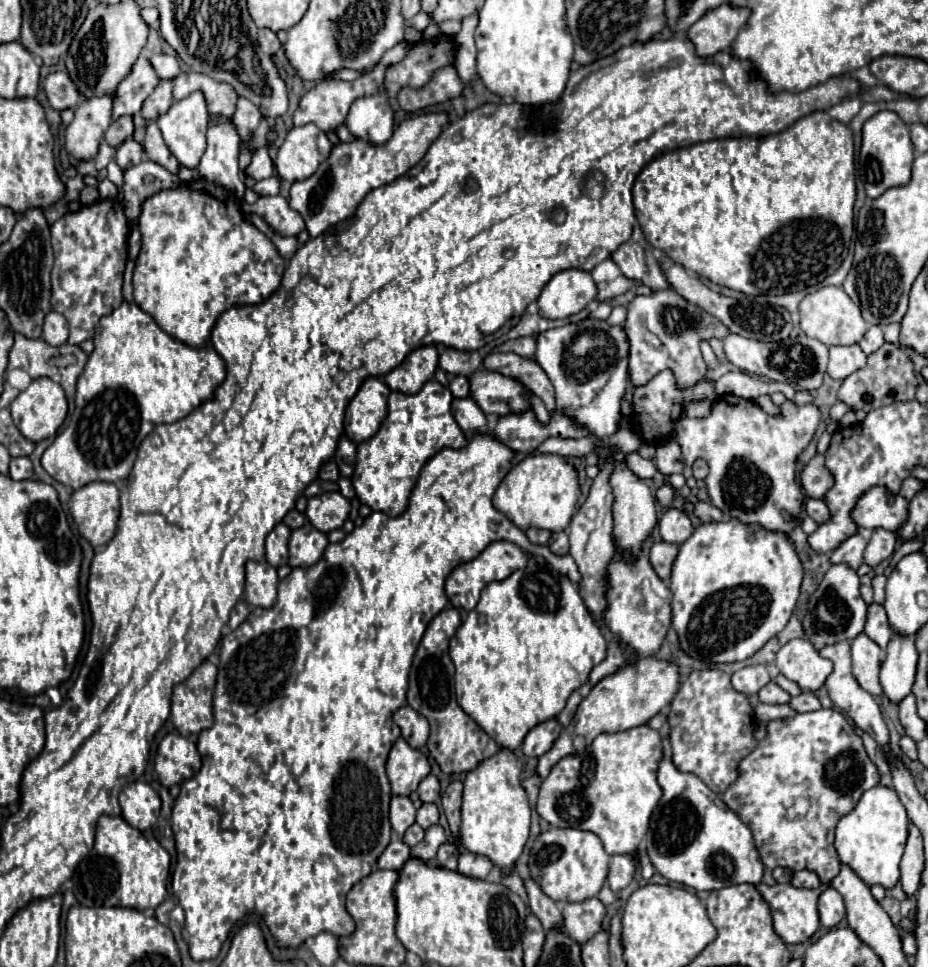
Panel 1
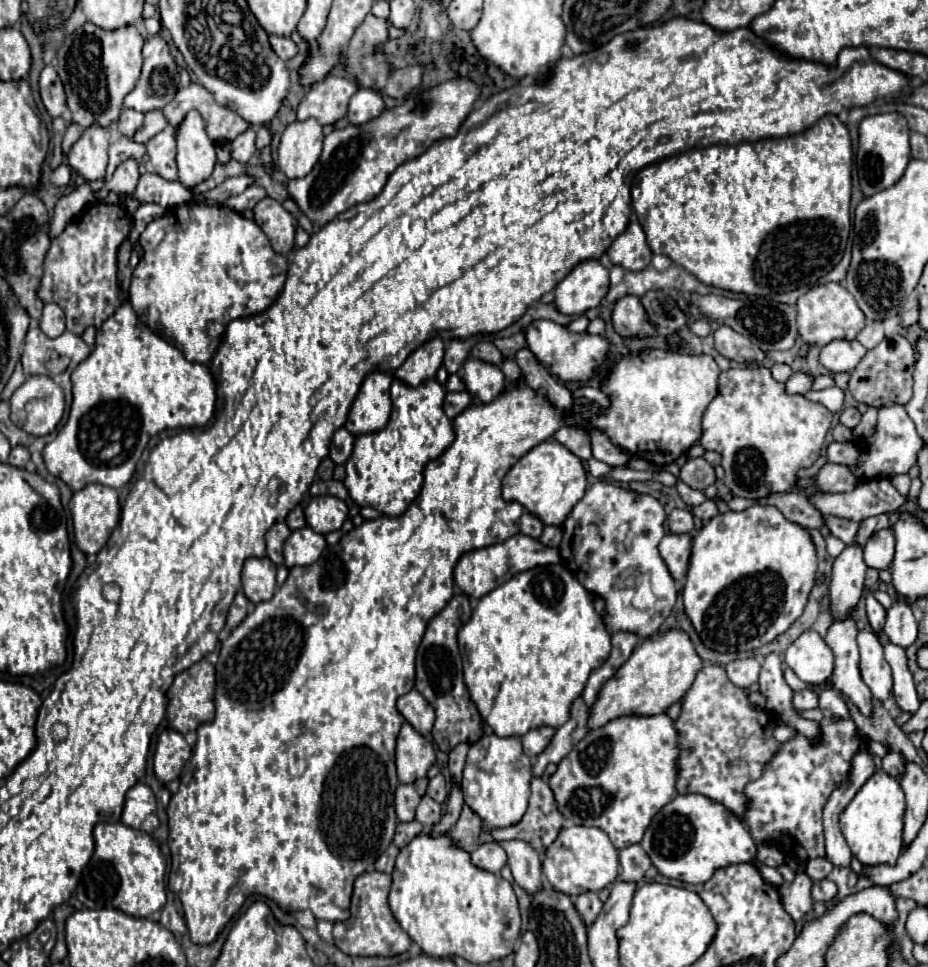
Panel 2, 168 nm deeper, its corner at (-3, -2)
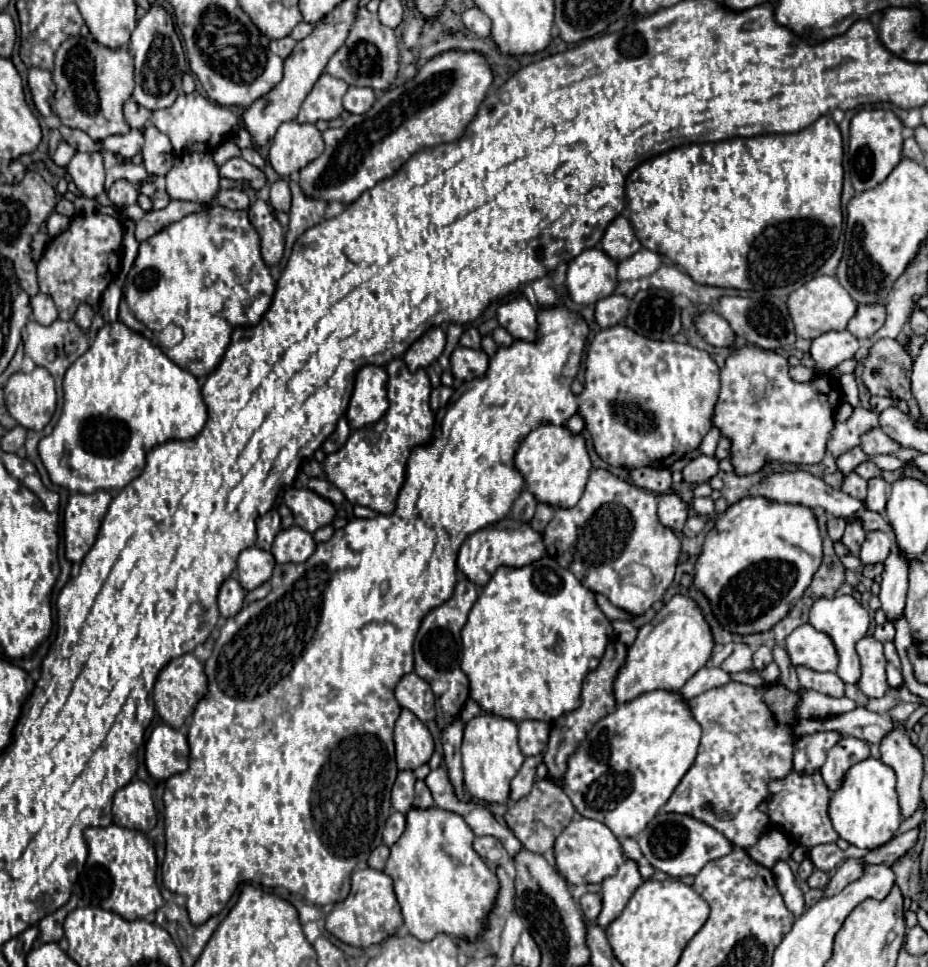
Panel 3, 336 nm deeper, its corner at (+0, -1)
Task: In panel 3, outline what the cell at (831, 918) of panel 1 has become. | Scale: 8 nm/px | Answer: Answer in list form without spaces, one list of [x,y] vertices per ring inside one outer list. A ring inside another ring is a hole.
[[[813,871],[813,875],[807,879],[807,885],[811,889],[825,889],[827,883],[829,883],[829,877],[823,871]]]

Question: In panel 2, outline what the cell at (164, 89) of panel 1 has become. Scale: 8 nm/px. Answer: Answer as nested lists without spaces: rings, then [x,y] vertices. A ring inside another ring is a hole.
[[[160,110],[148,112],[148,114],[146,114],[146,118],[144,118],[142,128],[132,136],[132,140],[134,140],[134,142],[140,142],[140,144],[146,144],[154,134],[162,132],[166,126],[168,126],[168,122],[166,122],[166,118],[162,116],[162,112],[160,112]]]

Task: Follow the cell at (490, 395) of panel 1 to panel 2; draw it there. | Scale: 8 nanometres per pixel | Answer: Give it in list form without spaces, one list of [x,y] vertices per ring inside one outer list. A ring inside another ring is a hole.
[[[468,358],[464,362],[462,382],[466,384],[466,390],[480,402],[490,402],[490,398],[496,398],[506,386],[506,378],[496,364],[474,358]]]

